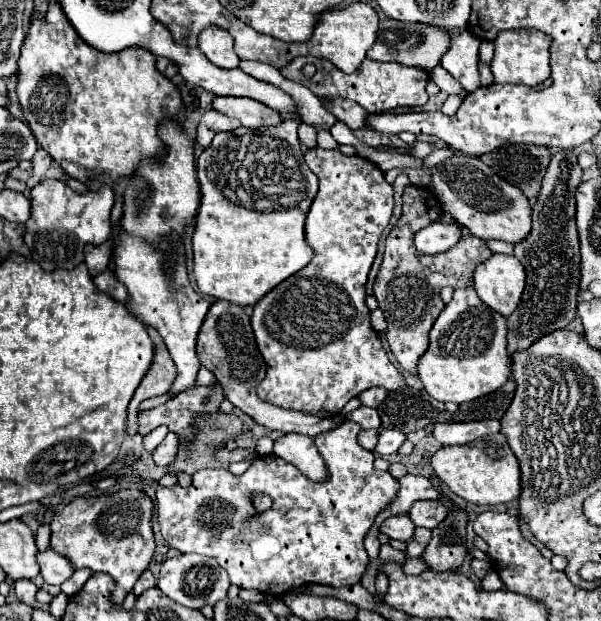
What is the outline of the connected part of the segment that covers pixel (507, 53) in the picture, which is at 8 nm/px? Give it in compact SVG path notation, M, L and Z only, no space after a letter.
M522 28L518 32L500 32L494 40L494 58L492 58L492 74L494 82L502 84L526 84L538 86L546 78L550 78L550 36L538 30Z

